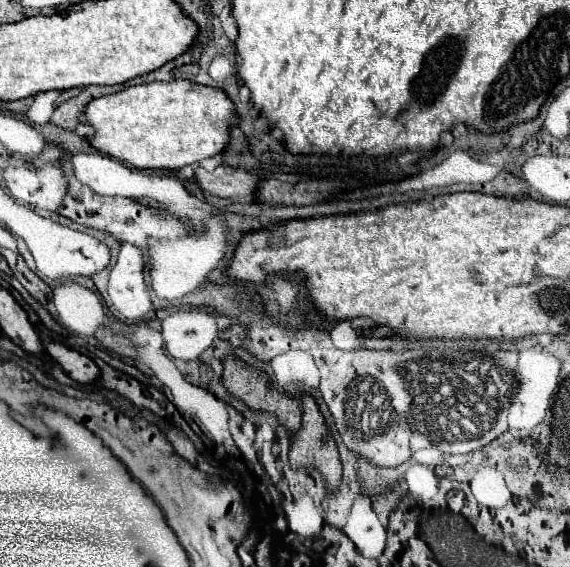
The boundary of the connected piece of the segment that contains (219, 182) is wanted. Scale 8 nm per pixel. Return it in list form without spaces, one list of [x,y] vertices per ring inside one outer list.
[[[219,166],[211,172],[197,168],[193,174],[193,180],[205,190],[219,198],[231,198],[237,202],[243,202],[247,198],[255,198],[255,192],[259,188],[261,176],[255,176],[241,168],[231,166]]]

